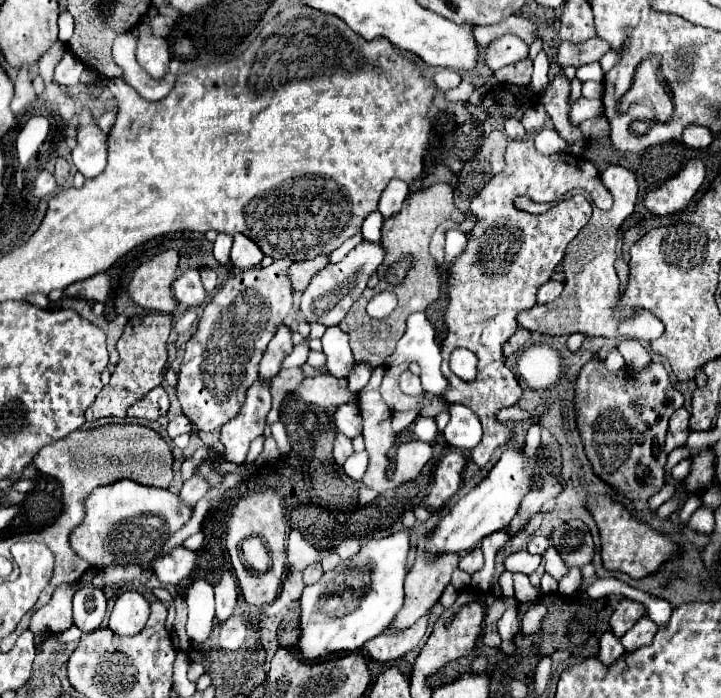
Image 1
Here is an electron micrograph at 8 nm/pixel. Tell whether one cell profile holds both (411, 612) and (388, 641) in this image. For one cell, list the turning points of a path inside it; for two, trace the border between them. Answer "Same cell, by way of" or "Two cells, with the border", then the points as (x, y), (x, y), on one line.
Two cells, with the border (389, 630), (404, 630), (405, 628), (410, 628), (415, 622), (417, 622), (417, 620), (421, 619), (421, 616), (424, 616), (431, 609)

